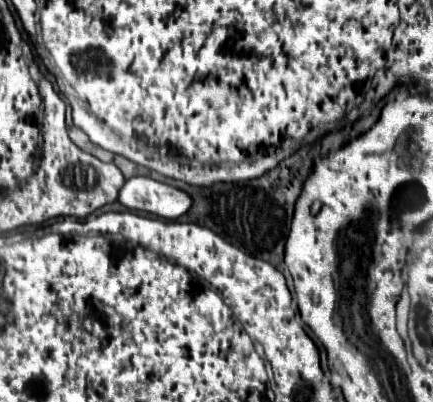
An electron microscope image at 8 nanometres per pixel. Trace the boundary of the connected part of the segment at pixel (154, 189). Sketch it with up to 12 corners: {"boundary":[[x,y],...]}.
{"boundary":[[151,177],[119,191],[131,211],[179,219],[193,205],[185,191]]}

